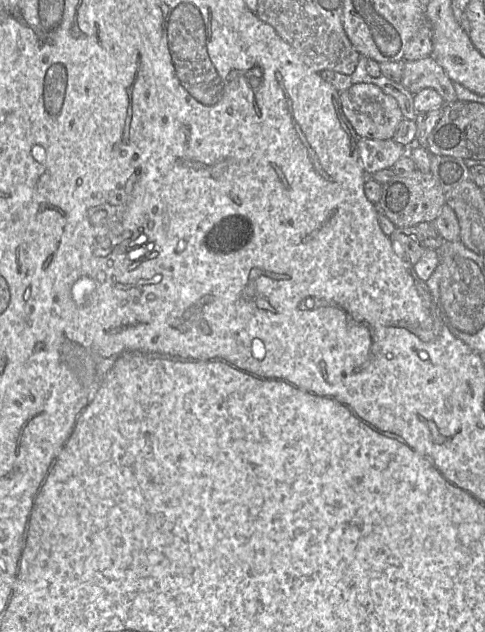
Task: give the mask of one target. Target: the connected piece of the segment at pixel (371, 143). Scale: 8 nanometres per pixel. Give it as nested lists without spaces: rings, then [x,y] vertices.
[[[358,139],[357,146],[363,169],[367,175],[391,168],[408,152],[407,147],[393,139]]]

